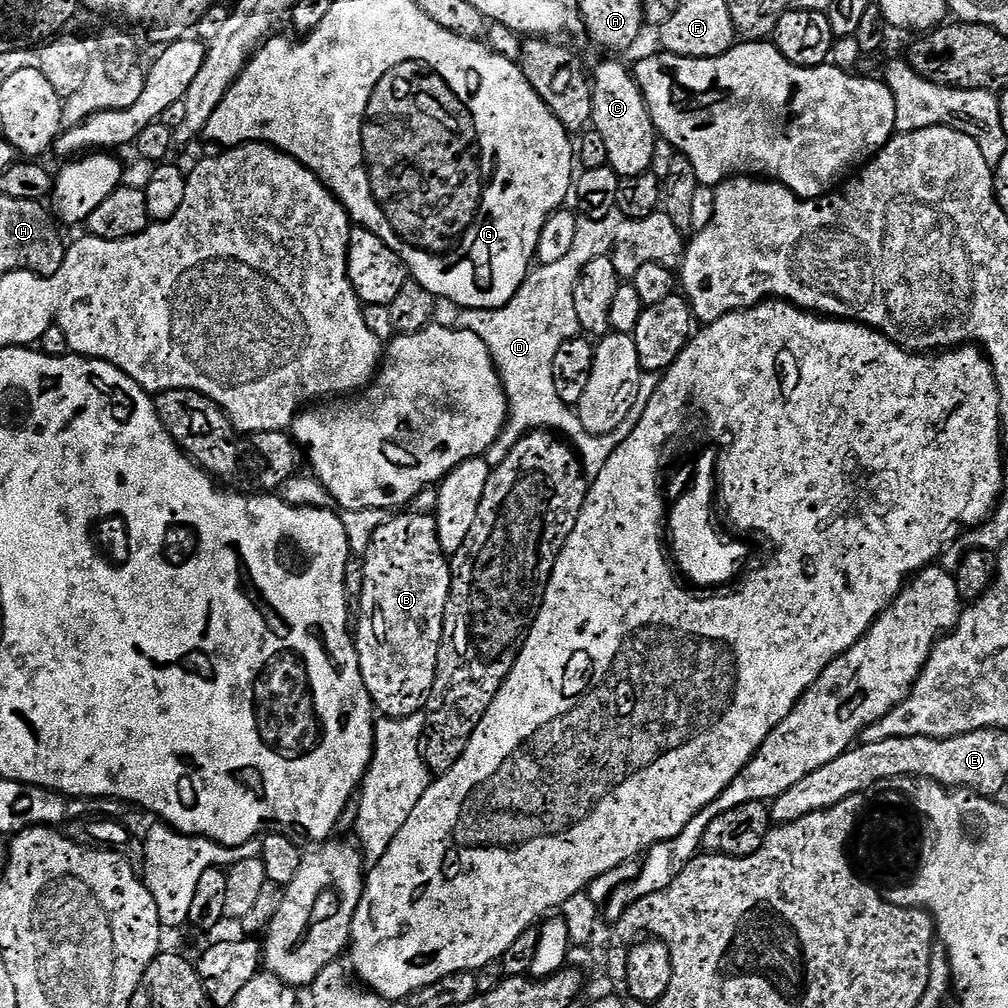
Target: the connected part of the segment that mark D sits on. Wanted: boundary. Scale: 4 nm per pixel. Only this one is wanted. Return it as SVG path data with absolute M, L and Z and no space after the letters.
M584 238L577 239L570 254L566 254L566 258L558 262L540 264L535 270L529 272L518 294L514 294L514 298L510 298L506 306L498 309L474 308L467 313L467 331L478 334L478 338L482 338L496 364L496 370L504 384L504 395L508 398L511 419L525 424L525 429L528 430L544 430L544 420L548 420L548 429L551 424L560 424L556 432L562 434L565 428L568 428L563 435L569 441L587 441L589 434L582 426L579 415L569 405L565 404L560 408L563 404L562 398L558 398L558 390L554 390L554 354L558 354L558 350L566 341L577 339L581 331L578 313L574 310L574 286L578 282L580 271L586 266L588 260L593 259L593 256L594 251L592 252L591 246L584 241Z

